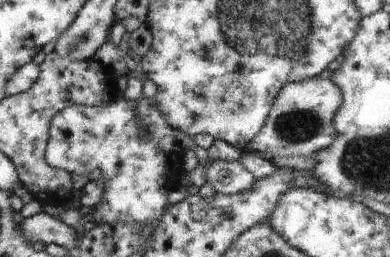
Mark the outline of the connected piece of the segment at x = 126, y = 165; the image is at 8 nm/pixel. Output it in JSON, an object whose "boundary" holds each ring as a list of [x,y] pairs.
{"boundary":[[[118,95],[108,105],[70,105],[56,113],[55,119],[51,121],[50,135],[45,141],[46,152],[40,154],[40,157],[44,157],[48,165],[66,170],[72,176],[85,176],[88,181],[106,181],[102,201],[94,205],[94,212],[86,218],[96,223],[96,226],[138,223],[144,227],[148,223],[153,225],[154,221],[160,221],[169,205],[168,193],[180,185],[179,176],[184,172],[183,155],[187,149],[183,147],[182,152],[183,145],[174,139],[173,134],[174,129],[166,123],[166,117],[156,107],[155,97],[130,101],[123,95]]]}

